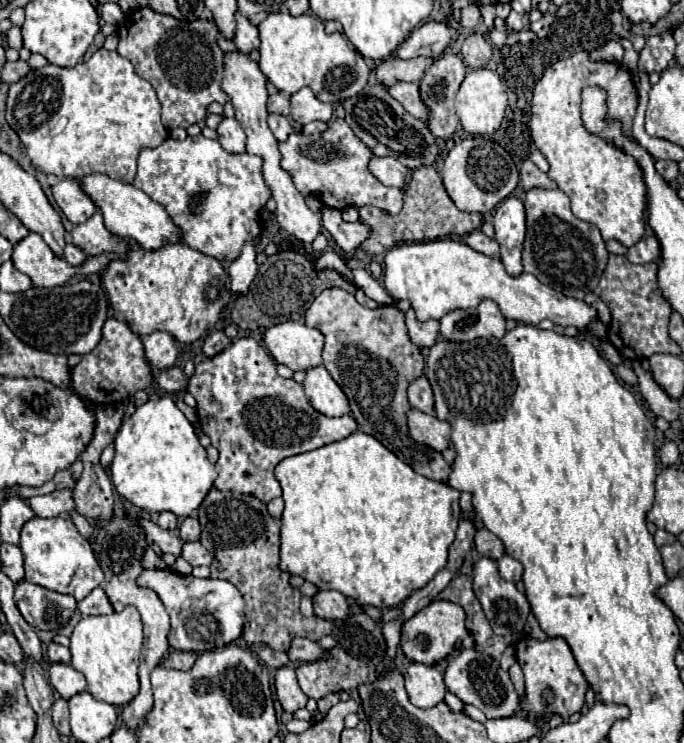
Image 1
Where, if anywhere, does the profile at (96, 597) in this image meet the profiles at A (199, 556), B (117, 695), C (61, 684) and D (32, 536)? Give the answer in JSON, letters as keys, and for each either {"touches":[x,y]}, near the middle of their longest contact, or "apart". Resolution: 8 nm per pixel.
{"A":"apart","B":{"touches":[98,614]},"C":"apart","D":{"touches":[89,593]}}

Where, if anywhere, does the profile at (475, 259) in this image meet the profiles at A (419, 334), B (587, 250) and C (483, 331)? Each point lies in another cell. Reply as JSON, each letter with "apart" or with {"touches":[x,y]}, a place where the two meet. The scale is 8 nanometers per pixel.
{"A":{"touches":[423,321]},"B":{"touches":[551,286]},"C":{"touches":[477,305]}}

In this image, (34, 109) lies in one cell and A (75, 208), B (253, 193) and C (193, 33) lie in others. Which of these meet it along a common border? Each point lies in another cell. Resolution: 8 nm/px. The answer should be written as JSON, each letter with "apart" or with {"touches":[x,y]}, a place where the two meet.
{"A":{"touches":[71,177]},"B":{"touches":[139,154]},"C":{"touches":[149,83]}}

